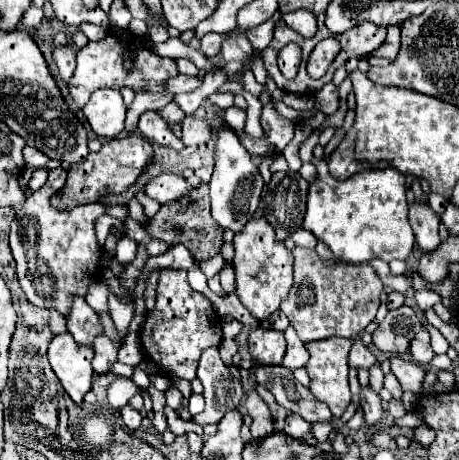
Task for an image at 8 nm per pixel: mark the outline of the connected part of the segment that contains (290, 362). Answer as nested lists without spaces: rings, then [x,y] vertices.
[[[289,326],[285,330],[285,338],[287,338],[287,352],[283,358],[283,366],[287,368],[297,368],[297,366],[305,366],[309,360],[309,352],[305,348],[305,344],[299,340],[299,336],[295,334],[295,328]]]

